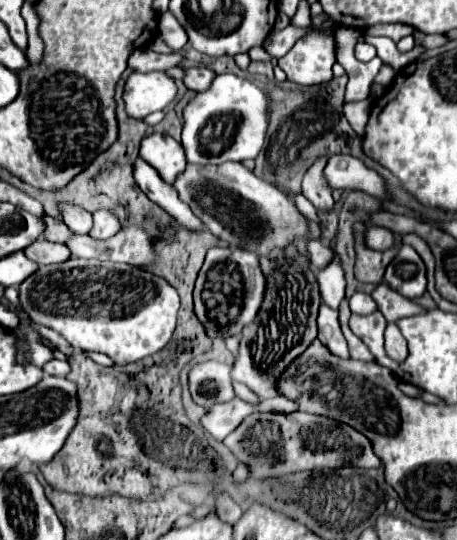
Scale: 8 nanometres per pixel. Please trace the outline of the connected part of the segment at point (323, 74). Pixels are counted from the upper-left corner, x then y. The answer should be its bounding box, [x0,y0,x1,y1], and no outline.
[279,26,335,84]

